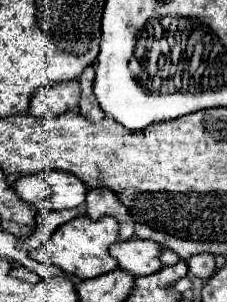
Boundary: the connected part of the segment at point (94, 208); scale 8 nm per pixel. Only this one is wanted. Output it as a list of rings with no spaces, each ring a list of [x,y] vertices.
[[[92,188],[86,194],[86,214],[96,220],[104,214],[110,214],[118,220],[118,240],[130,240],[134,236],[134,220],[130,218],[126,206],[118,200],[118,196],[112,190],[106,188]]]

